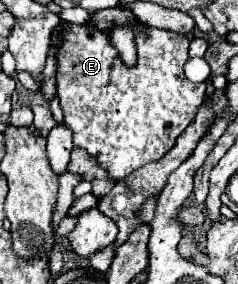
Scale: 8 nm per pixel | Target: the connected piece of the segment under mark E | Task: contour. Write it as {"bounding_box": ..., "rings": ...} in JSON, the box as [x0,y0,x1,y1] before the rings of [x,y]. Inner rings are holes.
{"bounding_box":[57,22,207,180],"rings":[[[61,22],[59,44],[57,44],[57,96],[65,112],[65,126],[73,132],[73,144],[87,150],[87,154],[97,160],[97,164],[109,174],[111,180],[127,178],[133,170],[163,158],[179,134],[189,126],[197,108],[205,100],[207,84],[189,82],[183,74],[183,66],[189,60],[187,48],[189,38],[159,30],[153,26],[143,26],[143,32],[137,32],[137,62],[135,66],[125,66],[117,48],[111,46],[109,30],[99,30],[85,24]]]}

